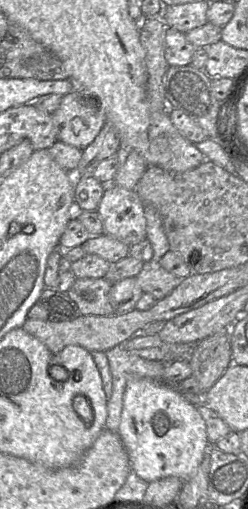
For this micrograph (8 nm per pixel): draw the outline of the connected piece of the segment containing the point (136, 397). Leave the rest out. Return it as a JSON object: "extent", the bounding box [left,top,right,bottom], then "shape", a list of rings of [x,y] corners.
{"extent":[118,378,208,483],"shape":[[[129,378],[118,434],[131,469],[147,483],[171,476],[189,480],[197,473],[208,448],[206,424],[198,407],[148,378]]]}

